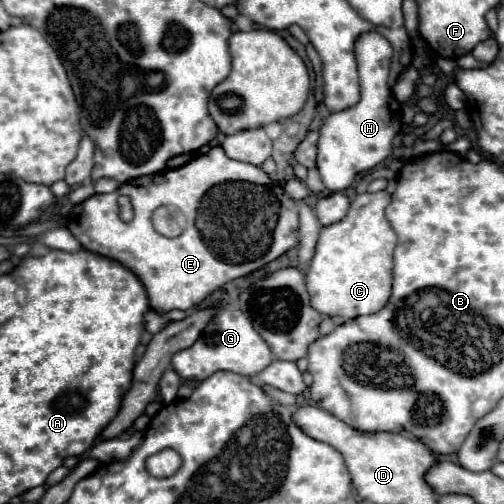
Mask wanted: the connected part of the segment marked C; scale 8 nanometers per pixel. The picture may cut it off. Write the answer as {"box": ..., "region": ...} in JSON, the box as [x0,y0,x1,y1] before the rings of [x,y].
{"box":[306,190,396,320],"region":[[[386,190],[358,194],[356,200],[350,204],[350,210],[344,220],[332,226],[324,226],[320,230],[320,238],[310,268],[306,270],[306,286],[312,298],[312,306],[320,310],[320,314],[342,316],[350,320],[362,314],[374,314],[376,310],[382,310],[386,306],[392,294],[392,252],[396,248],[396,232],[392,230],[390,222],[384,216],[388,204],[390,204],[390,194]]]}

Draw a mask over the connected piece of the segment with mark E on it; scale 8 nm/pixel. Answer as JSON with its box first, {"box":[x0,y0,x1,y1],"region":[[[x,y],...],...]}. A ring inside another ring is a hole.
{"box":[68,146,298,314],"region":[[[214,146],[210,152],[196,156],[180,168],[134,178],[110,194],[94,194],[88,200],[76,204],[68,216],[68,230],[86,250],[114,258],[128,266],[128,270],[132,270],[142,280],[152,310],[166,314],[170,310],[188,310],[198,306],[226,282],[248,276],[294,248],[298,244],[298,206],[260,166],[236,162],[228,158],[220,146]],[[118,196],[130,198],[134,210],[134,218],[130,222],[120,220]],[[158,206],[176,206],[186,216],[188,228],[176,238],[158,234],[152,228],[152,212]]]}

